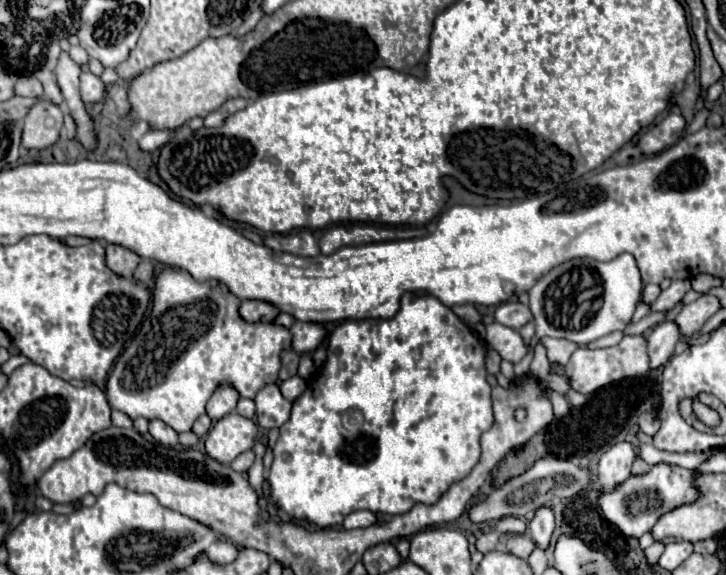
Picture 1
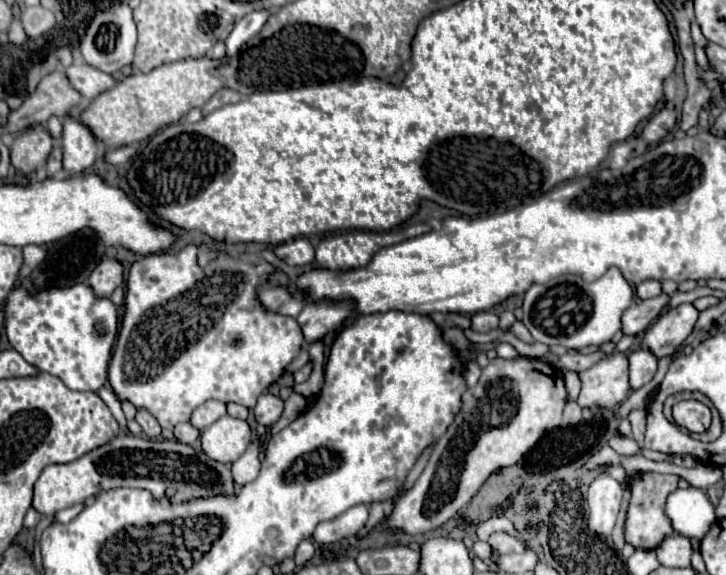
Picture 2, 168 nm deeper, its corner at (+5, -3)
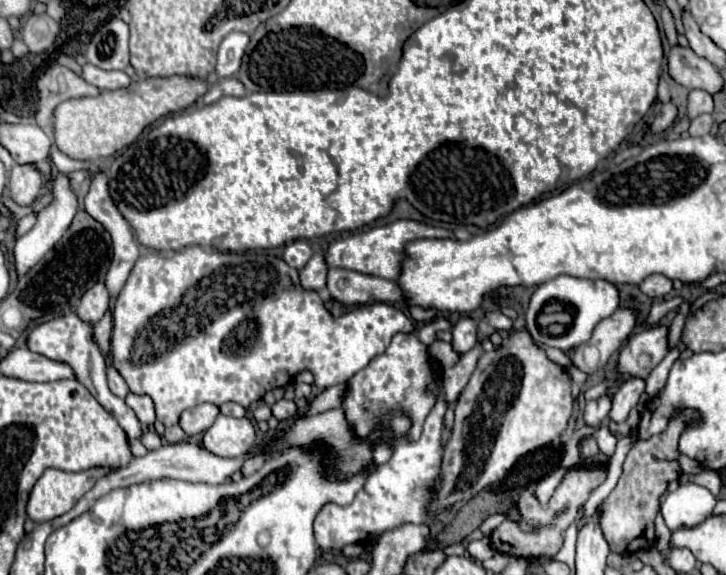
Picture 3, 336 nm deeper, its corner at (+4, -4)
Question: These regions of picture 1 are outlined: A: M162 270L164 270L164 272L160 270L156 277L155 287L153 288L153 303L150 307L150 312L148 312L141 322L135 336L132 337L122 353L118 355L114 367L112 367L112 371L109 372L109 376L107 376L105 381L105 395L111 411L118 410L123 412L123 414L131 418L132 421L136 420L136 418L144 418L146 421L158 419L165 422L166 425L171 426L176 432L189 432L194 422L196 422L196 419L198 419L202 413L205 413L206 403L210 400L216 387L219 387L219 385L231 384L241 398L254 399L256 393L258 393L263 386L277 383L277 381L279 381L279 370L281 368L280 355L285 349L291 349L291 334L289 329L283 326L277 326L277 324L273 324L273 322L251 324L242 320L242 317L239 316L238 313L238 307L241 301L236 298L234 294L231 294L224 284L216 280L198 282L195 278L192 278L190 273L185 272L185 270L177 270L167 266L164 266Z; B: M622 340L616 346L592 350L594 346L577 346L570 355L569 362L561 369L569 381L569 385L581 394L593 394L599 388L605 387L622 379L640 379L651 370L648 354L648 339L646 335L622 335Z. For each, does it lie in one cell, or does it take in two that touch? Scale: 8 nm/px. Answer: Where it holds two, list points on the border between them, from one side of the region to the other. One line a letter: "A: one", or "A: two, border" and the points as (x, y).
A: one
B: one

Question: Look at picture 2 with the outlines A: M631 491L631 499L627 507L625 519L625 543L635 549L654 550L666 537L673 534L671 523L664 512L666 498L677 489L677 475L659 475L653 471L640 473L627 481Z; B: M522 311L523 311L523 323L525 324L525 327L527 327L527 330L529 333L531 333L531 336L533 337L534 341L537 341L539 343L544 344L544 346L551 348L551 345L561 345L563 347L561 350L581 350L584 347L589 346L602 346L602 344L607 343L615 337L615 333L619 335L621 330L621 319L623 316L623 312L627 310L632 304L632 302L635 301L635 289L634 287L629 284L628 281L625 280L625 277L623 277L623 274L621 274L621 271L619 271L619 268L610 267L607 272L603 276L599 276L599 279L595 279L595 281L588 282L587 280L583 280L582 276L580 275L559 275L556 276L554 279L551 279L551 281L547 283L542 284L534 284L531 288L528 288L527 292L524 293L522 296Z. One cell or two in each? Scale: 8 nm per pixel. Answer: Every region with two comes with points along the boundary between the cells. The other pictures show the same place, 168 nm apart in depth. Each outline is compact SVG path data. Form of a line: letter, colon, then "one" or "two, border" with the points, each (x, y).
A: one
B: one

